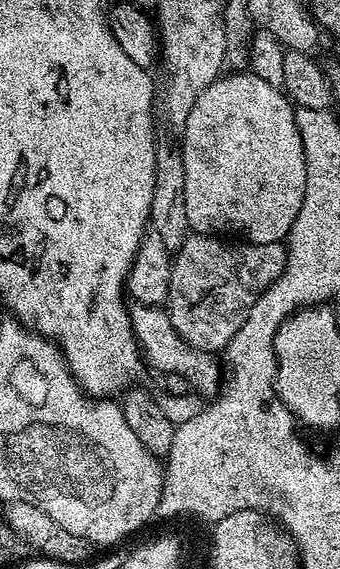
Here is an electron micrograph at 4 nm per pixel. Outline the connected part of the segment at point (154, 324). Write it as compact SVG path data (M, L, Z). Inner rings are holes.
M133 304L128 314L132 320L132 330L136 341L140 344L140 351L145 362L148 361L160 373L173 373L176 377L185 377L191 388L201 398L212 399L219 394L222 388L222 365L216 362L217 358L211 353L190 347L186 339L174 331L167 312L154 305Z

